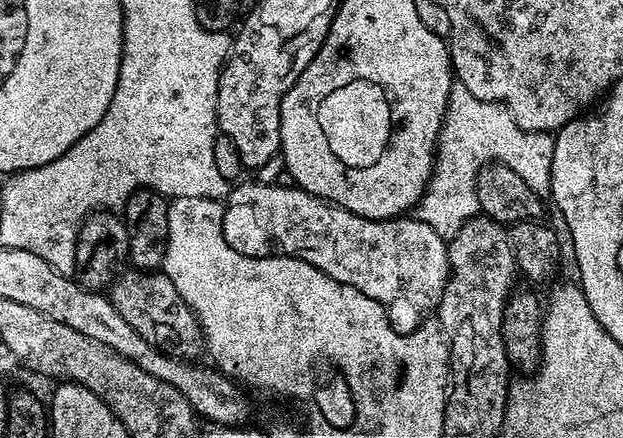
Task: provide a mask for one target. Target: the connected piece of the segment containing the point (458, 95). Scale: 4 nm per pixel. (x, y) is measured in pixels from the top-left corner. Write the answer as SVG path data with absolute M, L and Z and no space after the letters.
M451 83L448 94L448 106L444 114L442 129L438 135L438 151L434 153L434 173L426 187L426 193L421 196L416 205L417 219L423 220L436 234L444 238L454 236L462 226L472 217L479 215L478 196L474 193L474 183L478 171L484 164L507 164L528 186L540 197L550 195L550 175L552 174L552 150L554 149L554 136L549 132L525 132L514 120L514 115L504 104L484 102L476 98L476 94L468 91L463 84Z

